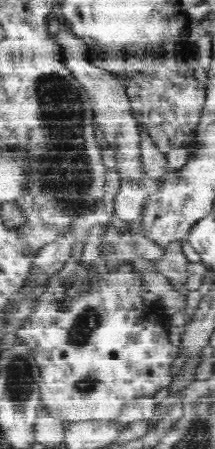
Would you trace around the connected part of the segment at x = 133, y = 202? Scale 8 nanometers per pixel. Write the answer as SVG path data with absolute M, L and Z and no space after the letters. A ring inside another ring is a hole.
M122 182L111 199L111 218L133 223L140 217L141 203L148 195L146 187Z

